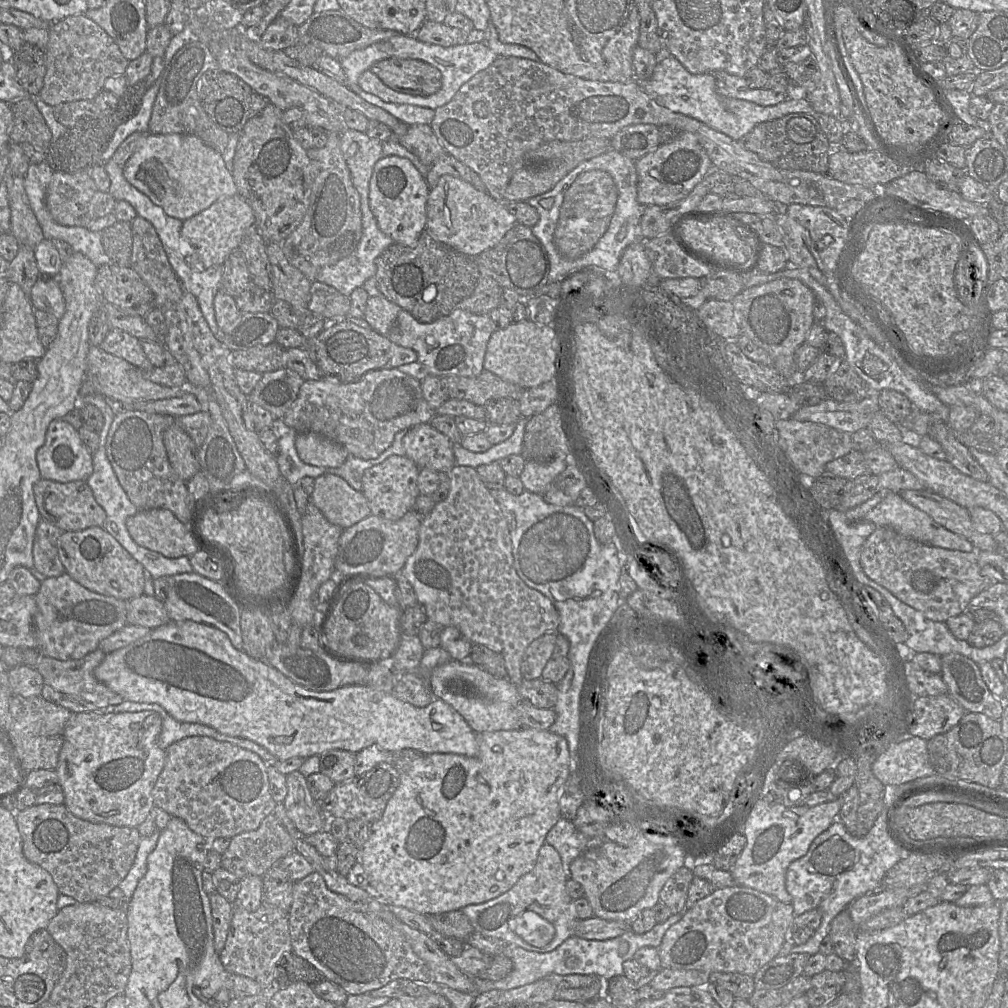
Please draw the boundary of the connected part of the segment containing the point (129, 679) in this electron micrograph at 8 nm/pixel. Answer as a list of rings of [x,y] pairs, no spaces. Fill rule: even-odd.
[[[190,620],[182,622],[170,621],[165,625],[152,629],[146,636],[132,644],[107,654],[102,663],[94,670],[94,676],[99,682],[106,685],[110,690],[120,695],[126,701],[159,704],[171,717],[179,722],[199,723],[210,726],[218,732],[228,736],[251,740],[265,748],[280,761],[285,761],[290,758],[306,759],[312,756],[319,756],[332,749],[345,750],[356,754],[370,746],[377,746],[390,753],[403,749],[413,749],[420,751],[424,755],[453,753],[467,757],[475,757],[479,751],[477,734],[453,707],[441,699],[435,699],[428,706],[418,708],[398,699],[393,693],[387,694],[361,684],[344,686],[333,691],[311,691],[287,678],[265,660],[251,658],[245,652],[236,650],[228,636],[219,629]]]

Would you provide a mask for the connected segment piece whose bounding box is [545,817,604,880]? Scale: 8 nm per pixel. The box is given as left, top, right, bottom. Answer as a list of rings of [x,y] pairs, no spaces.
[[[560,818],[546,835],[545,842],[559,853],[563,871],[567,879],[571,879],[570,864],[590,847],[601,844],[604,837],[586,837],[579,832],[573,821]]]

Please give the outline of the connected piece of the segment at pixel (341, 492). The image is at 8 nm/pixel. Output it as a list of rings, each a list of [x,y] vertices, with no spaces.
[[[324,473],[315,479],[310,502],[330,523],[343,529],[371,515],[363,493],[335,474]]]

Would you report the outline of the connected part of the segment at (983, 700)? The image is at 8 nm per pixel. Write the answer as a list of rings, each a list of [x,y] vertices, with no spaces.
[[[948,653],[941,656],[940,674],[949,695],[966,712],[983,713],[1000,720],[1005,703],[990,692],[977,663],[962,654]]]

